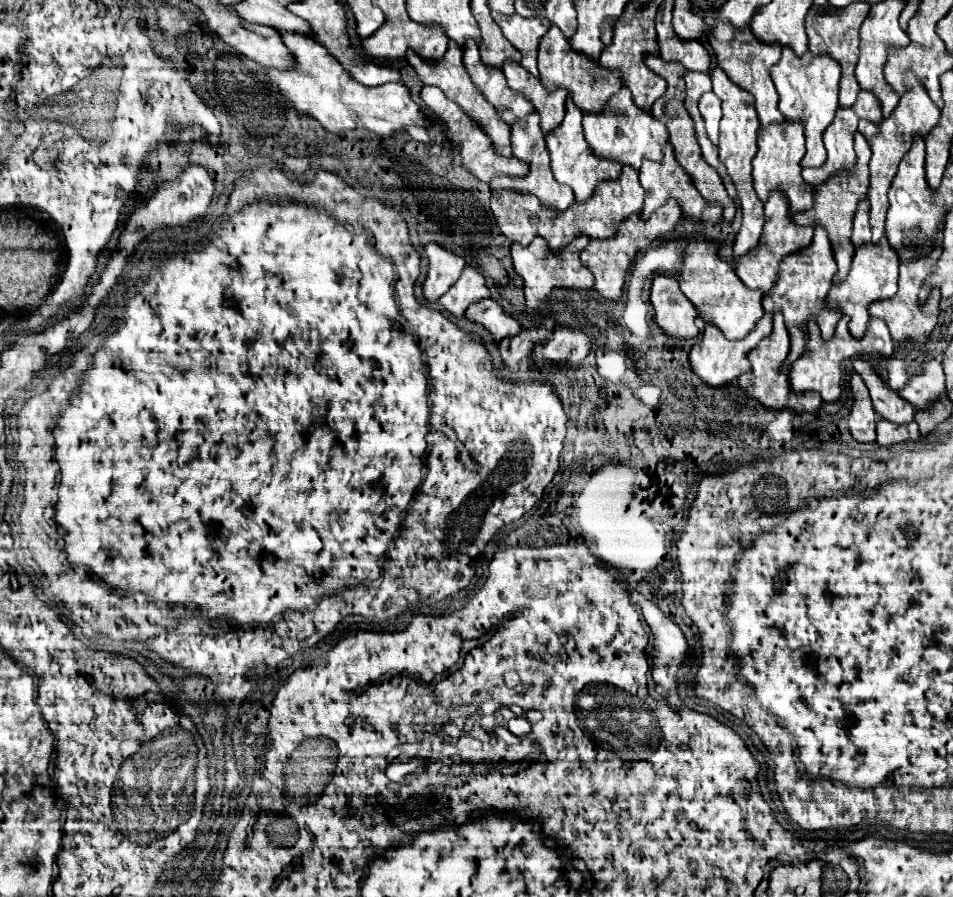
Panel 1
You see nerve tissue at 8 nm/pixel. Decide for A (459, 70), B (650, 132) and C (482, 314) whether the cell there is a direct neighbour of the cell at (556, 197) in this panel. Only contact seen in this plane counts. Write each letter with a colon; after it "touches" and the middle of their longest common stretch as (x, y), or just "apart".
A: touches (510, 140)
B: apart
C: apart

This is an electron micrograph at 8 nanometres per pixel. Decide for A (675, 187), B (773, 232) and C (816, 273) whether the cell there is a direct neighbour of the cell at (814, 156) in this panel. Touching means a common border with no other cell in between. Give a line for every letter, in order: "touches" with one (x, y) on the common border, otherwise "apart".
A: apart
B: apart
C: apart

